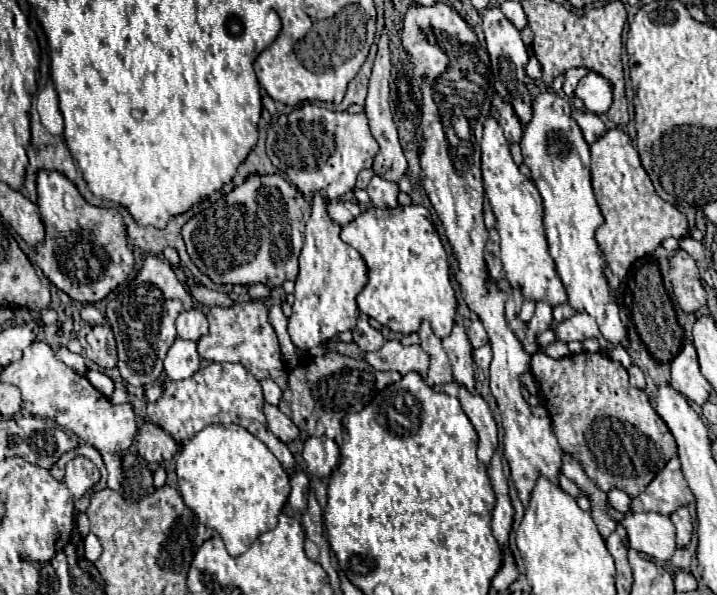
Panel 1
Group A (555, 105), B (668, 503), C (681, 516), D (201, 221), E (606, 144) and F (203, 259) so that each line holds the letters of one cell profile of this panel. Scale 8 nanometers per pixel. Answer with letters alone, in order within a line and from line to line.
A
B
C
D F
E

